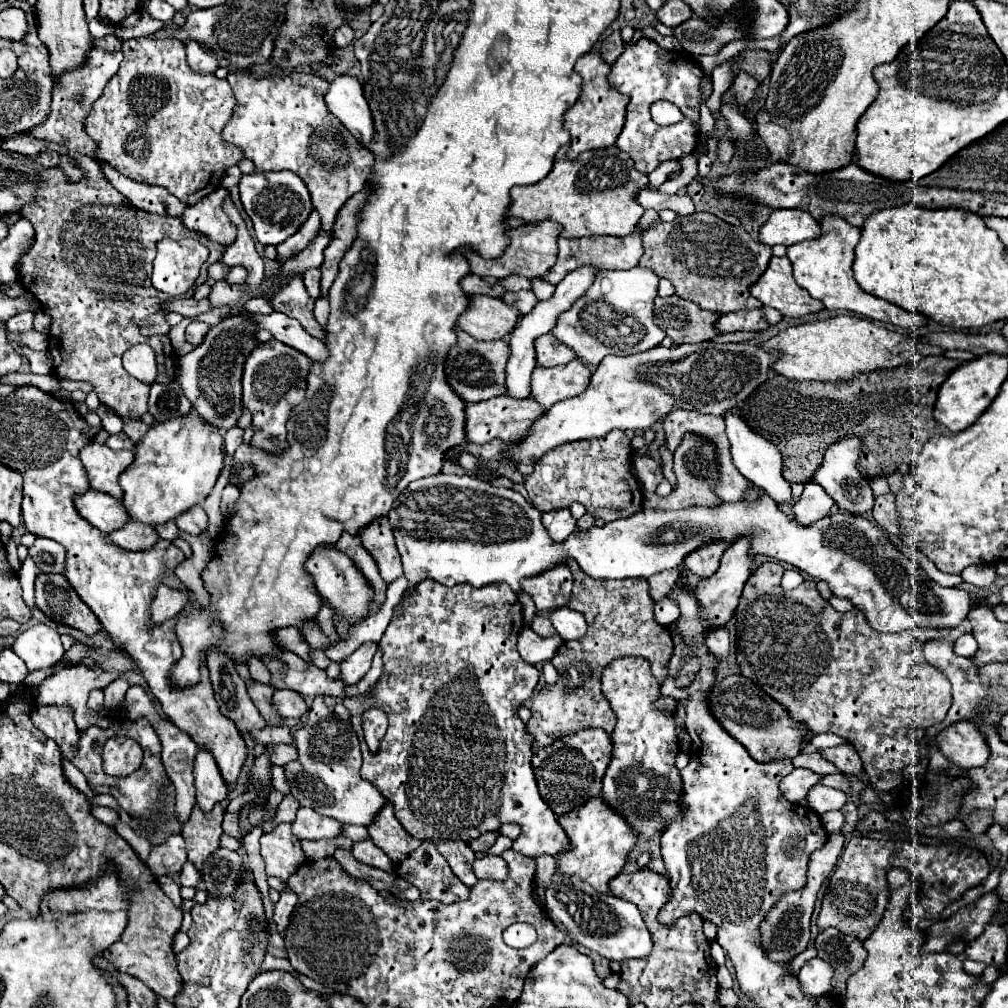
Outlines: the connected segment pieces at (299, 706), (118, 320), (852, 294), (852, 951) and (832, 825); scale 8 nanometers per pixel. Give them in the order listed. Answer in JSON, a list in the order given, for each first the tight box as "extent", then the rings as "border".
[{"extent":[273,690,307,718],"border":[[[275,690],[273,706],[279,710],[283,718],[301,718],[307,712],[305,700],[293,690]]]},{"extent":[19,152,199,420],"border":[[[71,152],[73,158],[79,158],[79,168],[87,174],[87,182],[67,182],[63,178],[63,170],[43,170],[47,184],[37,190],[37,202],[23,206],[21,216],[27,218],[35,228],[35,242],[31,250],[19,262],[21,284],[35,294],[35,298],[43,304],[43,310],[53,318],[49,332],[49,354],[53,358],[53,370],[59,378],[67,380],[87,380],[97,392],[99,400],[111,406],[123,420],[141,420],[147,412],[149,384],[137,380],[129,372],[125,372],[121,364],[123,352],[131,346],[143,342],[149,344],[157,354],[159,374],[155,382],[167,384],[175,380],[175,356],[171,348],[171,340],[167,336],[143,336],[139,332],[137,322],[155,314],[159,310],[159,302],[171,300],[151,284],[151,268],[155,258],[155,242],[161,238],[181,240],[185,236],[199,237],[197,232],[183,226],[179,216],[159,216],[143,212],[127,202],[109,182],[103,178],[101,168],[91,158],[83,158],[81,154]]]},{"extent":[787,218,927,328],"border":[[[823,218],[823,222],[819,222],[821,226],[821,236],[799,242],[795,246],[787,248],[787,258],[793,264],[793,276],[795,282],[805,288],[813,298],[821,300],[825,304],[825,308],[829,310],[849,310],[855,312],[859,316],[871,318],[871,320],[881,320],[881,322],[891,322],[895,326],[901,328],[919,328],[927,324],[927,318],[921,316],[917,312],[907,312],[887,300],[881,300],[877,296],[871,296],[863,290],[859,290],[859,284],[853,278],[853,250],[859,242],[859,228],[851,226],[849,222],[843,222],[843,218]]]},{"extent":[815,928,867,996],"border":[[[827,928],[819,932],[815,946],[817,946],[817,956],[829,962],[835,970],[835,976],[831,982],[833,994],[843,996],[849,974],[855,974],[855,970],[863,968],[863,962],[867,958],[867,950],[863,948],[863,942],[835,928]]]},{"extent":[821,810,845,834],"border":[[[833,810],[833,812],[823,814],[823,816],[821,816],[821,822],[823,822],[825,830],[827,830],[829,834],[833,834],[833,832],[839,832],[839,830],[843,828],[845,818],[843,818],[843,814],[841,814],[839,810]]]}]

